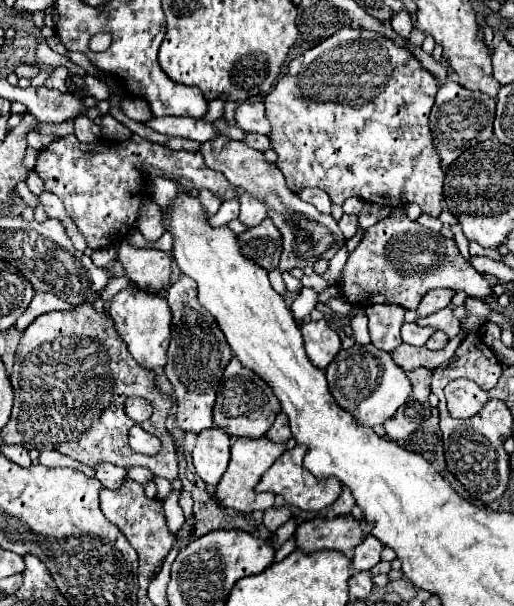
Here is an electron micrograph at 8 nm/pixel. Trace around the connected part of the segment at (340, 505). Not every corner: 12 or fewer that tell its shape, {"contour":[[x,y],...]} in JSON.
{"contour":[[342,486],[342,496],[332,504],[336,516],[350,514],[354,496]]}

